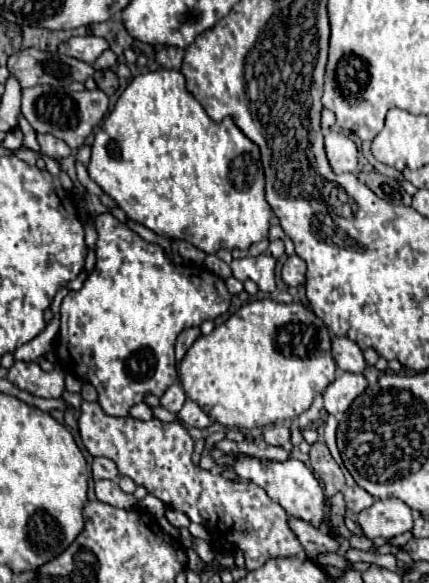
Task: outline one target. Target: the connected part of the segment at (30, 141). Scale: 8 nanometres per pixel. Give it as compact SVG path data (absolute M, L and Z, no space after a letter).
M21 115L19 118L19 124L18 127L22 130L24 134L24 145L32 149L35 152L40 153L40 146L38 145L37 139L36 139L36 132L31 127L31 125L26 121L26 119Z

